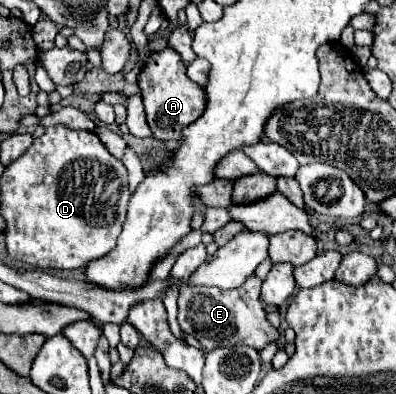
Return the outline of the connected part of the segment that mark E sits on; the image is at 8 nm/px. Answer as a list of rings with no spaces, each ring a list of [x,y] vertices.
[[[249,276],[241,288],[219,290],[211,286],[187,286],[179,290],[179,314],[177,322],[185,334],[195,336],[203,350],[215,350],[231,344],[247,344],[255,350],[263,350],[269,342],[279,338],[277,328],[267,322],[265,308],[259,298],[261,278]]]

